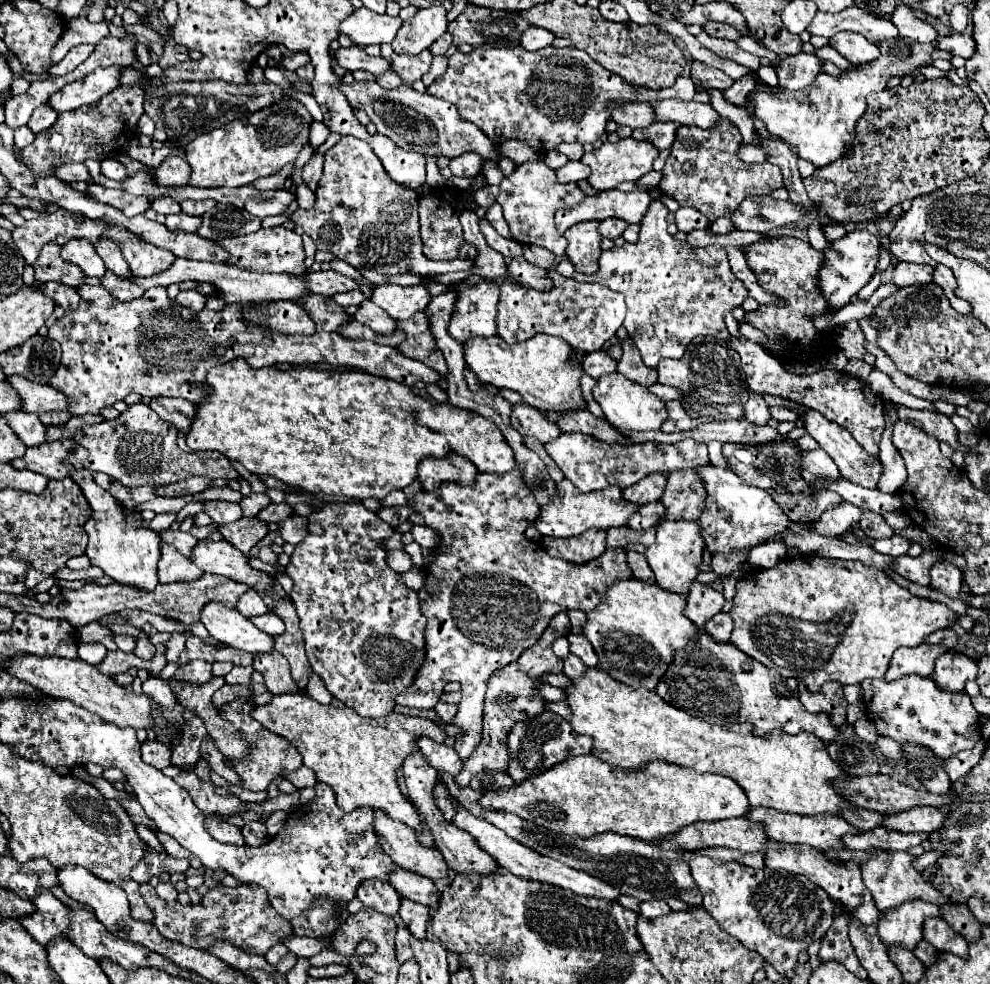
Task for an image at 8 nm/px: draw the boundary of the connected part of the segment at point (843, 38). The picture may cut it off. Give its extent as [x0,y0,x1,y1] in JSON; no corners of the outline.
[829,32,879,66]

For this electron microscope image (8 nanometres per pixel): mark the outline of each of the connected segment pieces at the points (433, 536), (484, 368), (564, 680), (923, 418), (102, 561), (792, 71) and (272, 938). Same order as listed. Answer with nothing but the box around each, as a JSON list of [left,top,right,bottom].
[[411,526,441,550],[463,334,585,412],[539,673,571,689],[897,406,967,454],[69,468,161,590],[777,54,821,90],[139,884,293,954]]

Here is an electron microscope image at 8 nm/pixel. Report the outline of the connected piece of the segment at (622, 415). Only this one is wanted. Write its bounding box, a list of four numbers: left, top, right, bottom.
[593,374,667,430]

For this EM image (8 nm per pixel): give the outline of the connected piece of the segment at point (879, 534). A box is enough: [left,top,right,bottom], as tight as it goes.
[859,510,893,538]

